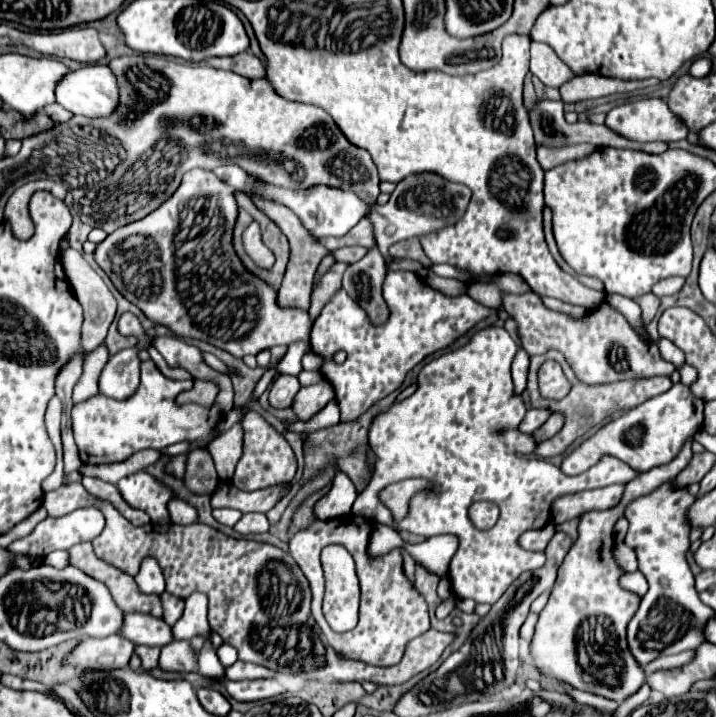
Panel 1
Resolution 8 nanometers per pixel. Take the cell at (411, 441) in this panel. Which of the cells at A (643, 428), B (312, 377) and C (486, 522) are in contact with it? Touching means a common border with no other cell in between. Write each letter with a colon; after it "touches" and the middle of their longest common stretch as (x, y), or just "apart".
A: touches (595, 463)
B: apart
C: touches (474, 524)

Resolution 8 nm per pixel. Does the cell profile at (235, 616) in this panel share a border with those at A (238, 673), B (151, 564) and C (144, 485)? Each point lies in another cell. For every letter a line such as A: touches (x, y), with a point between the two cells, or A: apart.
A: touches (267, 667)
B: touches (160, 567)
C: touches (160, 523)

